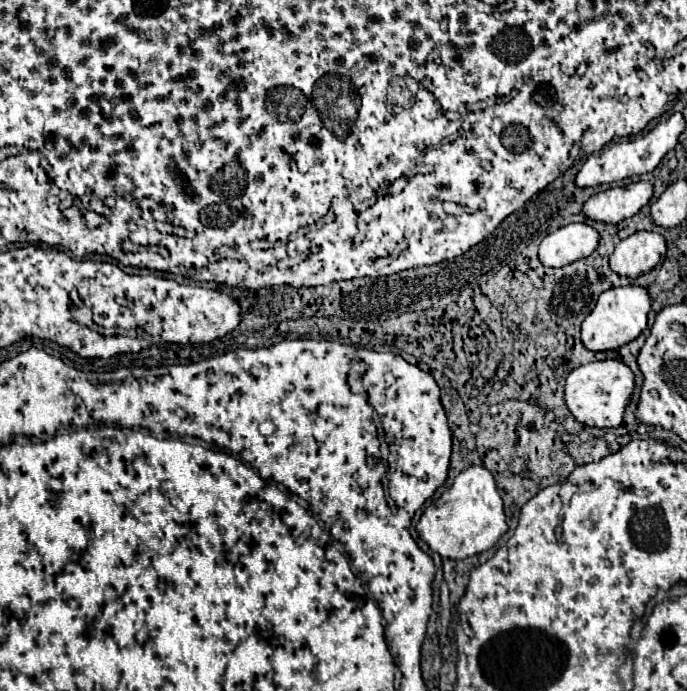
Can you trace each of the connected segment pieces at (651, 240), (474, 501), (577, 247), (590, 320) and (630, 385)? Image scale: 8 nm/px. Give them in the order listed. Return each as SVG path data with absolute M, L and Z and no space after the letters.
M636 232L614 248L610 268L618 276L638 278L656 268L664 256L666 240L658 232Z
M470 466L462 470L452 486L432 502L416 524L420 538L442 558L464 560L484 550L490 550L498 538L508 530L502 498L496 490L494 476L484 466Z
M568 224L548 234L538 248L538 260L546 268L568 266L574 260L586 258L598 246L600 234L588 224Z
M622 286L600 294L594 310L582 322L582 344L592 352L618 350L620 346L638 338L646 328L646 316L650 312L650 296L642 286Z
M602 360L572 370L566 378L564 400L572 416L584 426L616 428L622 422L624 408L634 392L634 374L620 360Z

